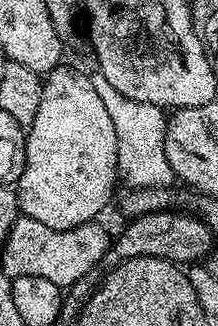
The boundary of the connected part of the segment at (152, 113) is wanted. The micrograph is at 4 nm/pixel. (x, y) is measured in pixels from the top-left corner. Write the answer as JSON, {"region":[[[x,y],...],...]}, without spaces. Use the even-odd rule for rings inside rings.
{"region":[[[92,73],[90,80],[97,96],[105,100],[109,120],[113,120],[113,132],[117,132],[118,177],[122,185],[124,182],[131,190],[170,187],[176,181],[176,176],[169,168],[169,156],[165,156],[168,115],[164,107],[129,100],[129,96],[121,96],[121,92],[117,92],[117,88],[113,88],[113,84],[109,84],[109,80],[105,80],[105,76],[101,73]]]}

